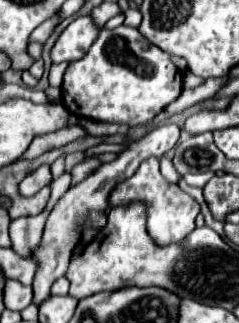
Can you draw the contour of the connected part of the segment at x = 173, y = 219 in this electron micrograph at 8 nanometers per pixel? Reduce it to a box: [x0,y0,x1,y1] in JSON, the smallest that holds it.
[109,157,199,247]

